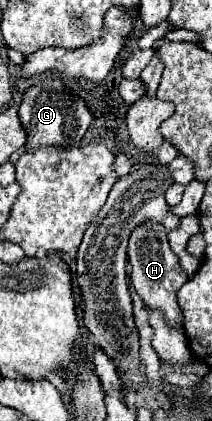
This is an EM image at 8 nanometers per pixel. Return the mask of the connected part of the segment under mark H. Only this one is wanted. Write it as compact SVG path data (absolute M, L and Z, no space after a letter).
M148 221L148 223L142 223L140 227L136 227L136 233L130 235L128 261L132 265L130 281L132 281L134 289L136 289L136 293L140 295L140 299L144 301L144 305L150 307L150 309L162 311L168 325L172 325L178 331L184 331L182 329L182 311L178 307L176 291L184 285L184 281L188 281L188 277L180 269L178 257L172 253L170 245L168 245L166 231L164 231L164 227L160 223Z

